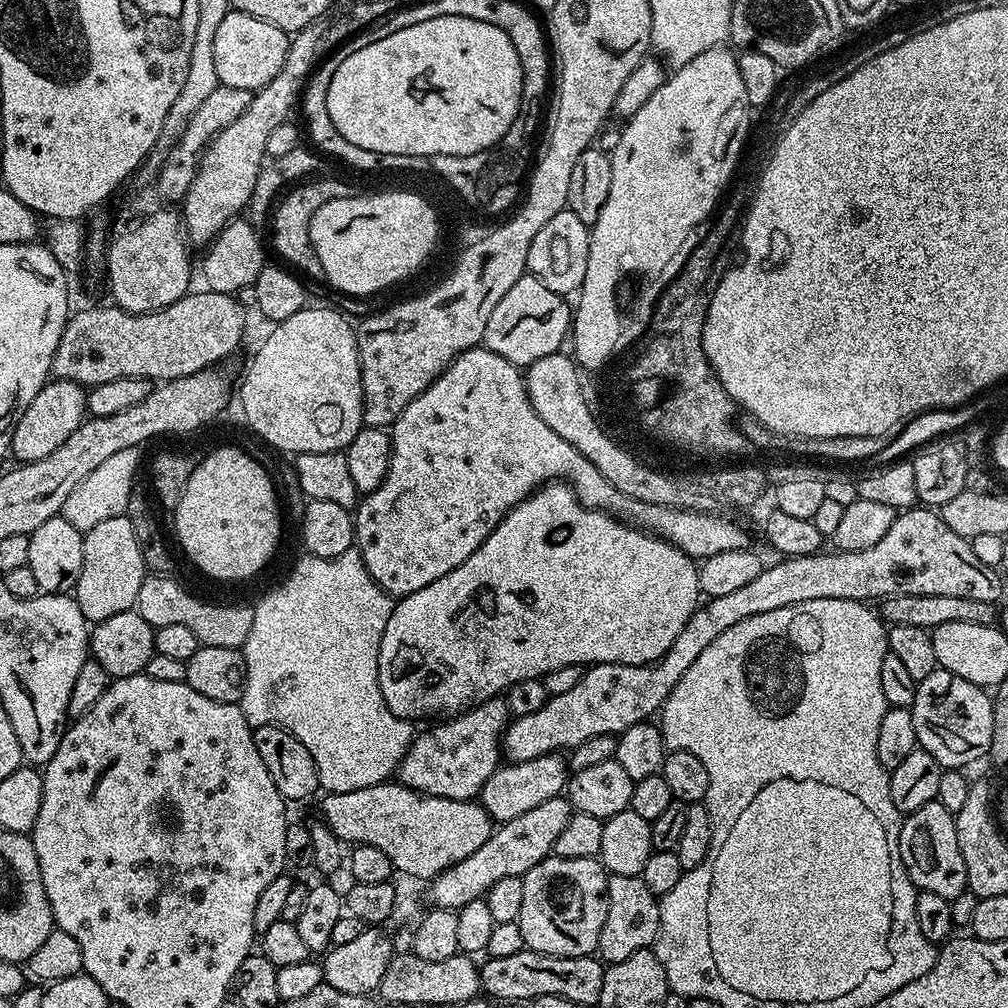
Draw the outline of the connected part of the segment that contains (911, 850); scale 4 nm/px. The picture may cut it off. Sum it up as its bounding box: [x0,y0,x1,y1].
[900,799,967,901]

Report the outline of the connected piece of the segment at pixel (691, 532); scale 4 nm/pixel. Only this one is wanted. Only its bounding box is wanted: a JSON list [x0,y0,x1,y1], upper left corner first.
[354,346,750,598]

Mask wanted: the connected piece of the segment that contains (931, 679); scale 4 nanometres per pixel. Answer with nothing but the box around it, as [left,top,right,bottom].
[912,667,994,769]

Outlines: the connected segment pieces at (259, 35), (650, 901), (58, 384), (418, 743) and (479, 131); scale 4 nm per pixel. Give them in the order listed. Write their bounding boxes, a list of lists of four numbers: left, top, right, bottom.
[[214,11,289,90],[596,874,660,965],[10,379,88,464],[399,698,510,800],[326,16,523,156]]

